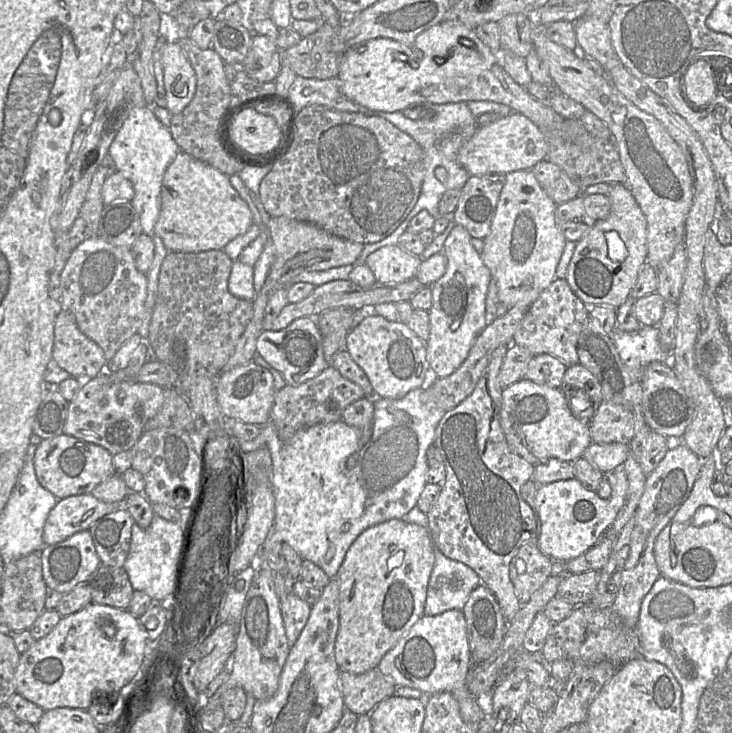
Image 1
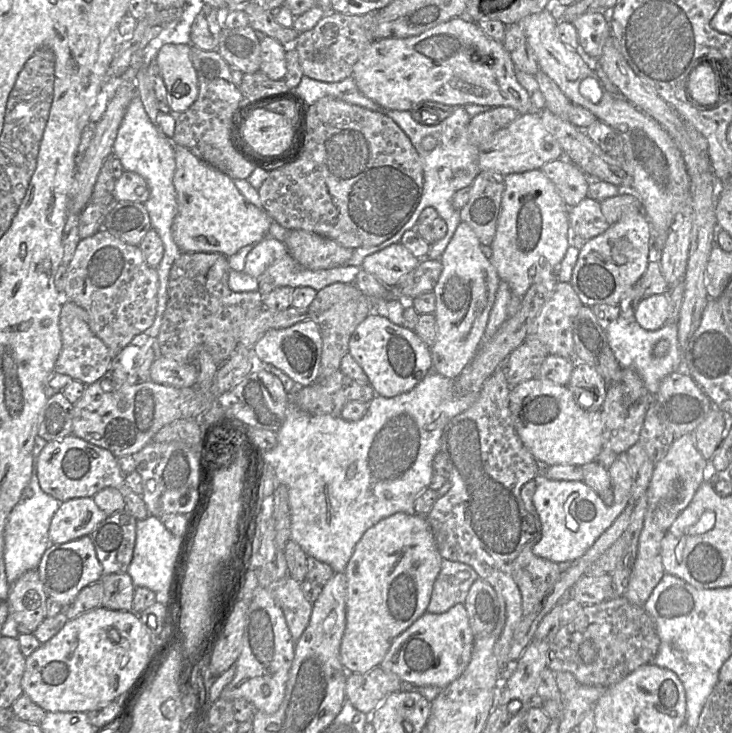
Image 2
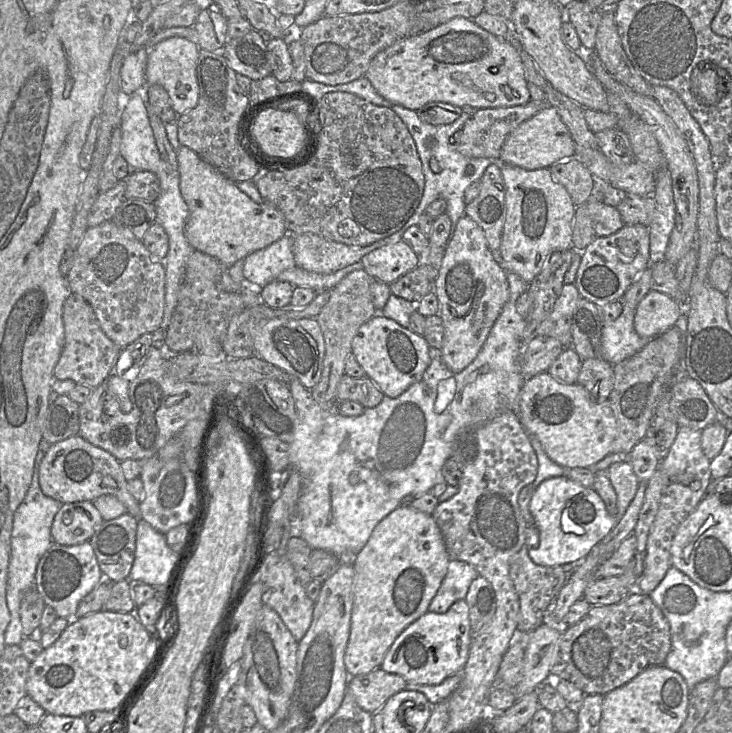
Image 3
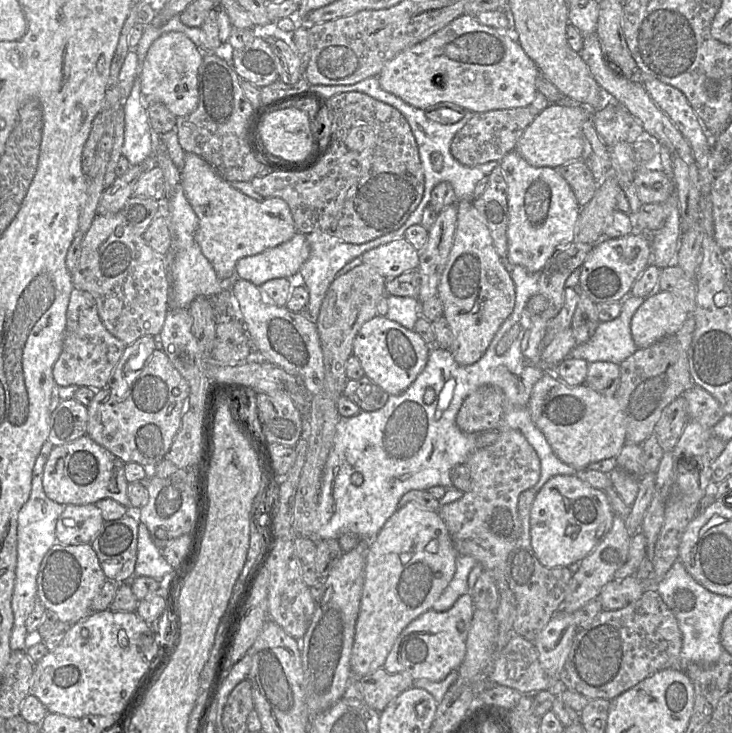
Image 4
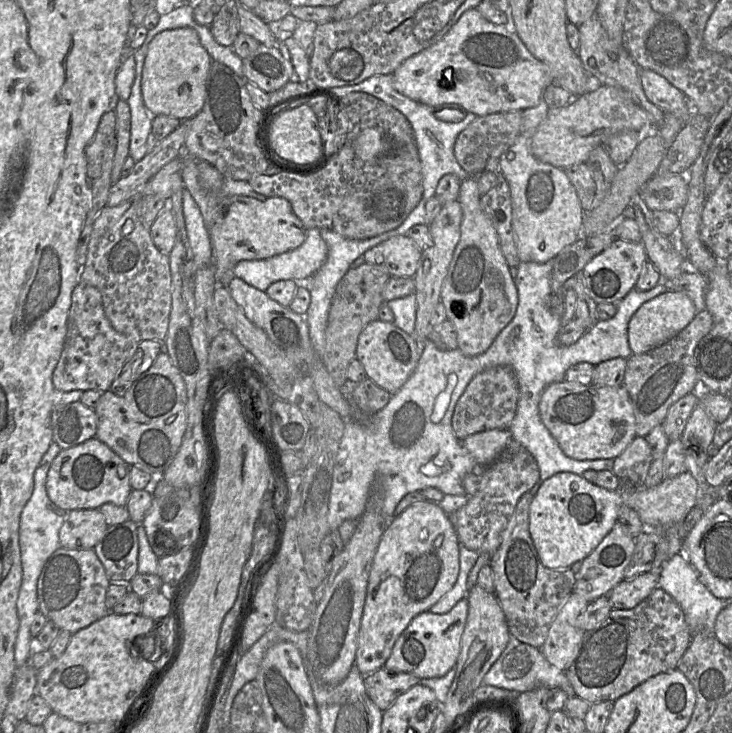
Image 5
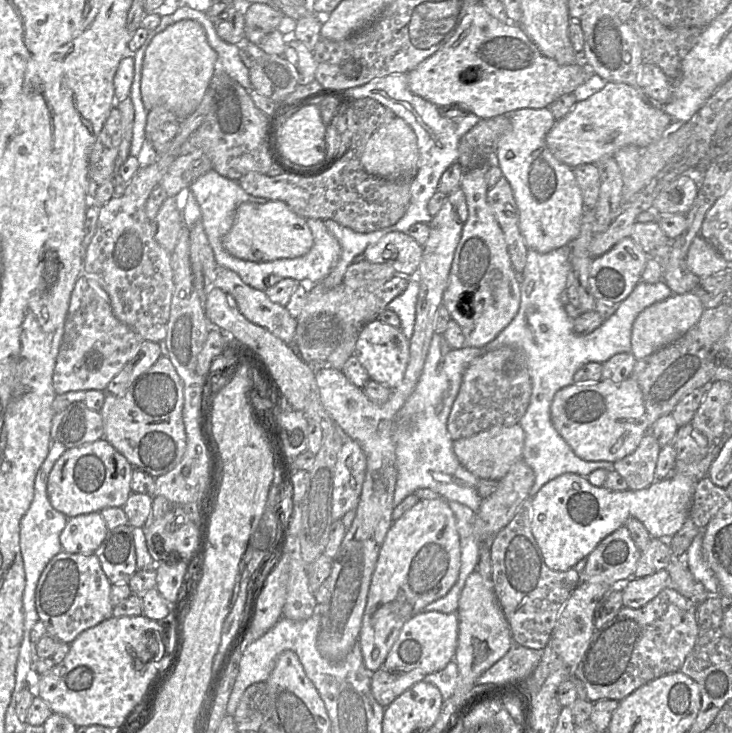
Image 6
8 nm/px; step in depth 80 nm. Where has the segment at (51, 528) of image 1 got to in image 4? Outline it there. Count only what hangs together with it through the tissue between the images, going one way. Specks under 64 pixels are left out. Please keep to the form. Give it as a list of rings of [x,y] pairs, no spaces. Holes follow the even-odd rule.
[[[95,504],[66,505],[57,519],[56,540],[62,545],[90,543],[103,523],[101,511]]]

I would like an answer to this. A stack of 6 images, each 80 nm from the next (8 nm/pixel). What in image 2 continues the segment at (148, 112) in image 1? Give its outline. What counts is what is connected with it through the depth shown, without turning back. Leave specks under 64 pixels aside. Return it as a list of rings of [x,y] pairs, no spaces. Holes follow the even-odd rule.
[[[138,95],[130,102],[113,144],[112,153],[117,157],[125,171],[131,171],[142,176],[149,187],[150,195],[145,205],[153,228],[160,236],[164,245],[164,255],[156,267],[159,277],[158,304],[153,324],[144,331],[146,335],[157,341],[163,315],[168,301],[168,280],[173,263],[183,253],[176,245],[172,235],[172,224],[177,214],[177,196],[173,185],[175,173],[174,144],[159,128],[153,124],[147,115]]]

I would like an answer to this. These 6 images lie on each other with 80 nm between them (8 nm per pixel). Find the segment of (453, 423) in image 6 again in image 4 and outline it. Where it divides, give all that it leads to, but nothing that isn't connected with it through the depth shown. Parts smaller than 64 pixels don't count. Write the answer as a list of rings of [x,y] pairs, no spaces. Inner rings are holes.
[[[479,387],[464,399],[456,416],[458,428],[466,434],[499,430],[504,402],[504,393],[499,387]]]

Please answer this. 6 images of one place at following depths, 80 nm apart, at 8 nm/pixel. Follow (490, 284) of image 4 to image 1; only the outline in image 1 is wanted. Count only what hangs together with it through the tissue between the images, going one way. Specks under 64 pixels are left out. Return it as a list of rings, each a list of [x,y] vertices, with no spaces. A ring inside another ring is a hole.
[[[456,224],[442,251],[447,261],[446,271],[431,286],[432,306],[427,311],[430,334],[425,343],[427,361],[438,378],[447,377],[460,367],[476,337],[487,326],[485,301],[489,284],[493,279],[480,253],[474,249],[471,239],[468,231]]]

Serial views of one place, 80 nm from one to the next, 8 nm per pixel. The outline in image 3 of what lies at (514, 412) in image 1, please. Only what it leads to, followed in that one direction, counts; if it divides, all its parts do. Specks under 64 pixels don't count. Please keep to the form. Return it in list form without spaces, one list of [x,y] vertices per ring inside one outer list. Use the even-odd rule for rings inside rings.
[[[547,371],[526,378],[519,397],[518,418],[526,432],[540,442],[547,456],[565,469],[588,468],[611,454],[611,445],[618,434],[617,422],[609,401],[595,403],[582,385],[564,384]]]

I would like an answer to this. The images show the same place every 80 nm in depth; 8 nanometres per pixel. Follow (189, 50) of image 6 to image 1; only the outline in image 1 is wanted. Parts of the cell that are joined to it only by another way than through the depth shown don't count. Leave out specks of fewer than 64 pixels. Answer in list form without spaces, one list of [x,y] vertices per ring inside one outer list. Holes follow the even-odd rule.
[[[167,43],[162,53],[167,110],[180,113],[196,92],[195,72],[178,43]]]

